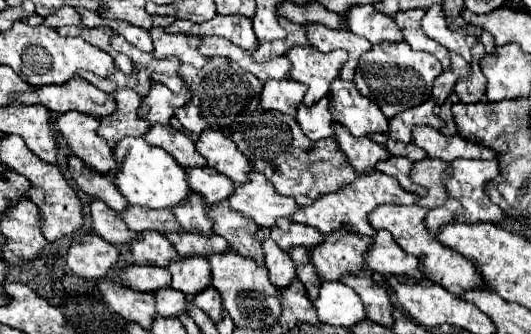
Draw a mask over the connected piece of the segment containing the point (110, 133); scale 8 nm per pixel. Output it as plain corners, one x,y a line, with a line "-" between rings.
119,88
113,92
113,100
117,104
117,110
109,116
97,118
97,134
105,138
109,144
117,142
123,136
143,136
145,130
149,130
149,122
145,122
137,114
141,96
131,88

